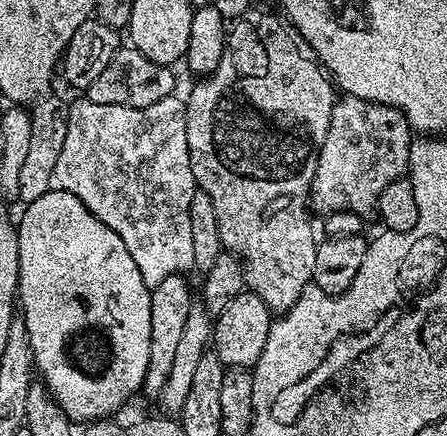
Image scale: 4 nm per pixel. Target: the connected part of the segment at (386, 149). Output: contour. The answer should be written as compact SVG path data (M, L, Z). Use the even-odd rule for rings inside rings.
M343 94L332 109L332 121L318 154L316 173L310 186L311 208L317 214L319 211L322 217L333 211L373 216L378 209L380 193L384 193L392 181L407 174L411 142L412 128L401 111Z

